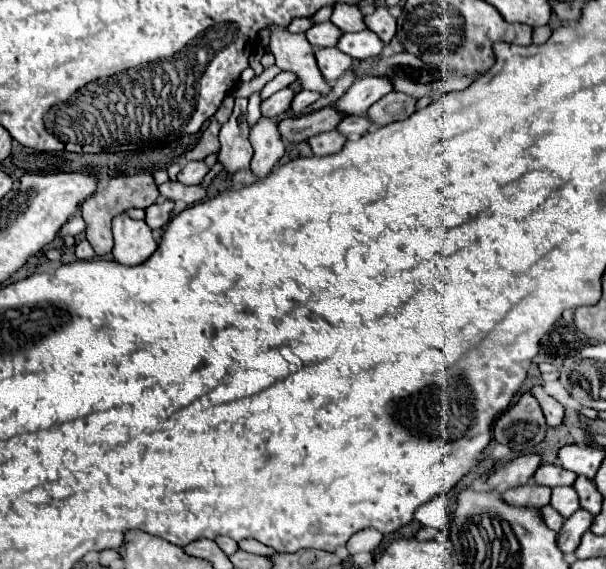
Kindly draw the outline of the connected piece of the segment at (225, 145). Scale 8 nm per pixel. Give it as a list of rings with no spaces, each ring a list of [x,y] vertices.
[[[236,98],[234,112],[230,120],[220,130],[220,152],[218,162],[224,164],[228,174],[234,174],[240,168],[248,168],[252,160],[252,146],[248,142],[248,122],[246,122],[248,98]]]

